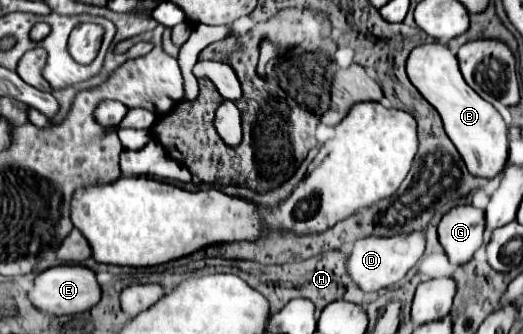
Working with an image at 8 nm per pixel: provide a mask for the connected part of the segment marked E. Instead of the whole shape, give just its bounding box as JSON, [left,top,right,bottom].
[30,266,102,314]

